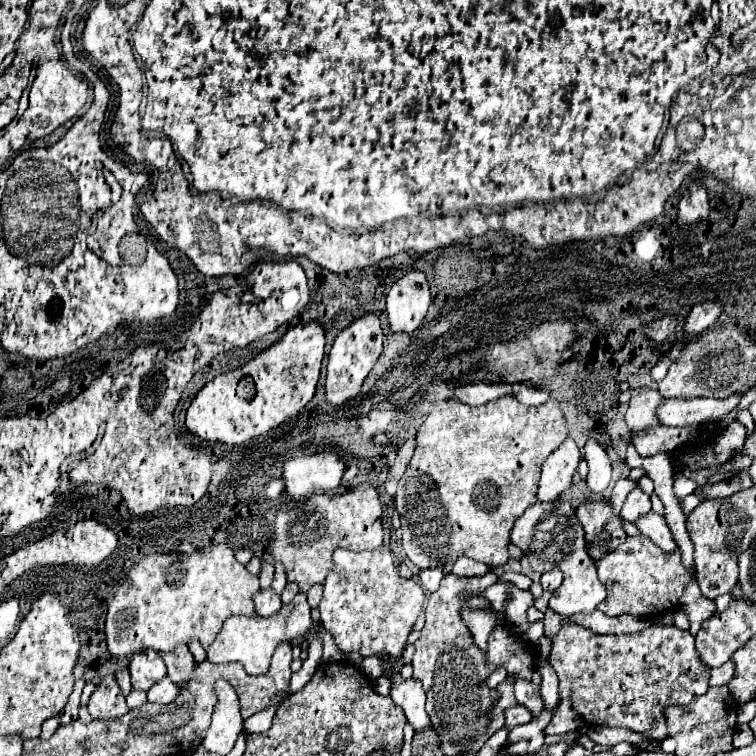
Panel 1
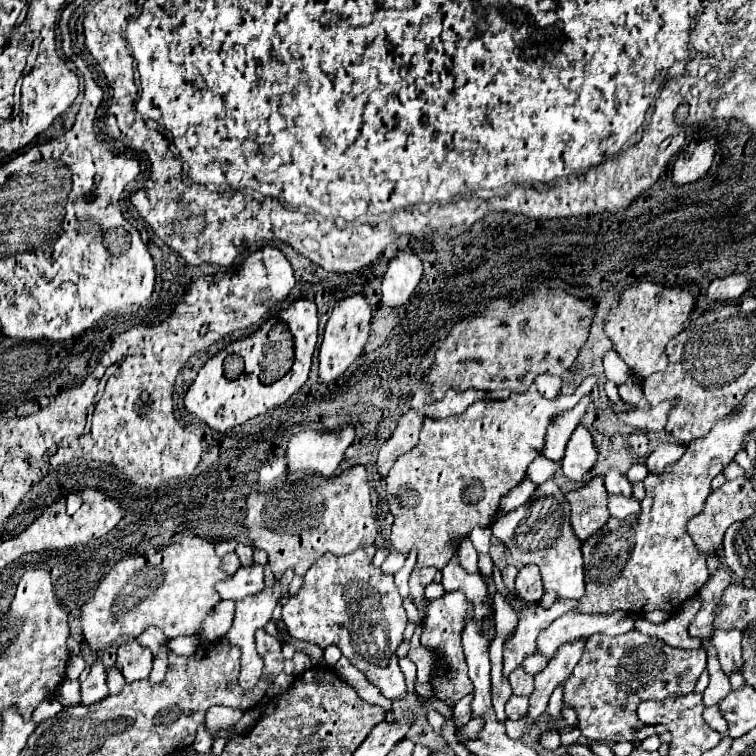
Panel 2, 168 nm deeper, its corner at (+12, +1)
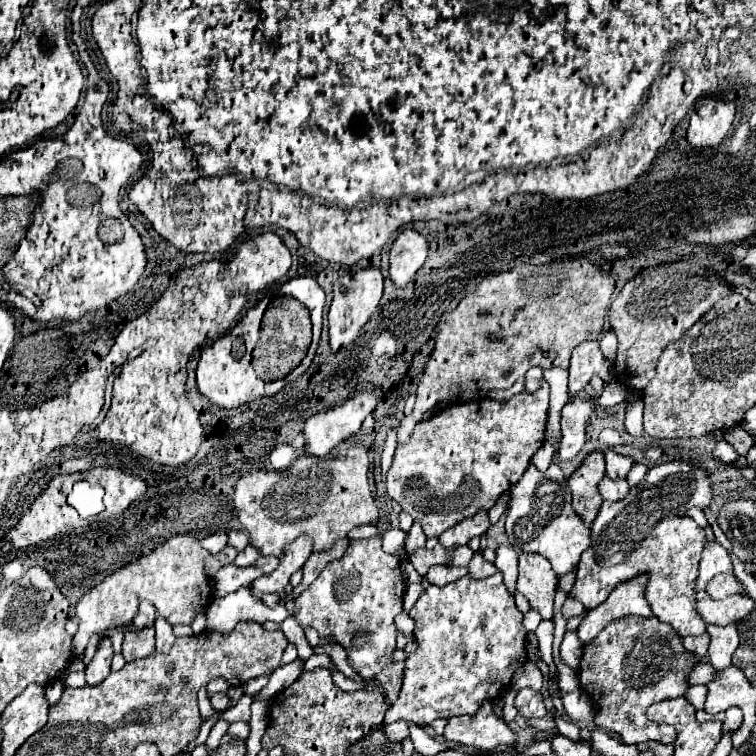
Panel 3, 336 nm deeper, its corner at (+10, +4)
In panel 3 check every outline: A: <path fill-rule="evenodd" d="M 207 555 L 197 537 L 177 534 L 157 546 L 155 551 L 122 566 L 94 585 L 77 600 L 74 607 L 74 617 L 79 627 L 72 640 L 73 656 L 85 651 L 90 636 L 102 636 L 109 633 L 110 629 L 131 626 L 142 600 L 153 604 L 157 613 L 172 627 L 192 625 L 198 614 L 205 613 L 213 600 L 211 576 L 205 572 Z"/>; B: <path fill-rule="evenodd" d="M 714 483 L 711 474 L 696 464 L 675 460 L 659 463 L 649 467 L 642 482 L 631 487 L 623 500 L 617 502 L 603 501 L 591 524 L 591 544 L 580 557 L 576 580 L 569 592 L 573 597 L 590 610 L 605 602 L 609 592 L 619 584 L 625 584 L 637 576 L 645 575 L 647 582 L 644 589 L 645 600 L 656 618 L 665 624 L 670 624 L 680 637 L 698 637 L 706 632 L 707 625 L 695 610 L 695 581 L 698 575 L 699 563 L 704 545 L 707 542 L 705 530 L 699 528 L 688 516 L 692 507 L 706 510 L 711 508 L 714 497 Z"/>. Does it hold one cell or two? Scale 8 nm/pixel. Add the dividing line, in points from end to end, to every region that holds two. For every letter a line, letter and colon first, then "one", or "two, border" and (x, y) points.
A: one
B: one

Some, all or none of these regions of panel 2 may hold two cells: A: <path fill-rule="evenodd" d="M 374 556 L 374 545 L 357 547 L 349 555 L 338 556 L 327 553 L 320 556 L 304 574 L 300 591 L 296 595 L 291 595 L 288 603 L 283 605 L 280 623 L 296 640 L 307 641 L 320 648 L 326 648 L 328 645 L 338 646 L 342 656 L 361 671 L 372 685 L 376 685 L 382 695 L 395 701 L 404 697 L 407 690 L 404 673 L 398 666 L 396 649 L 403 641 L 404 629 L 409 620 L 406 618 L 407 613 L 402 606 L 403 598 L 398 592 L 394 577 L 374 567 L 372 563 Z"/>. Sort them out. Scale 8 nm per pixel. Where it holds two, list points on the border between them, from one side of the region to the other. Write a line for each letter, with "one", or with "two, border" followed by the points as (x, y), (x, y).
A: one

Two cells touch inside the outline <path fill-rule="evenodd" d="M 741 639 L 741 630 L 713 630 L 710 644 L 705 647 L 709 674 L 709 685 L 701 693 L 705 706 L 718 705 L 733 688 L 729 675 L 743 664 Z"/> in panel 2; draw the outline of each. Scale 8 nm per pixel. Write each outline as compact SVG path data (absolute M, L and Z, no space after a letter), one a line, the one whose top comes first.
M716 629L710 637L709 643L716 648L721 670L727 676L734 671L739 671L743 664L741 639L741 630Z
M708 644L705 647L707 653L707 673L709 674L709 685L704 692L702 698L705 706L715 706L728 695L733 688L724 671L721 670L718 653L716 648Z

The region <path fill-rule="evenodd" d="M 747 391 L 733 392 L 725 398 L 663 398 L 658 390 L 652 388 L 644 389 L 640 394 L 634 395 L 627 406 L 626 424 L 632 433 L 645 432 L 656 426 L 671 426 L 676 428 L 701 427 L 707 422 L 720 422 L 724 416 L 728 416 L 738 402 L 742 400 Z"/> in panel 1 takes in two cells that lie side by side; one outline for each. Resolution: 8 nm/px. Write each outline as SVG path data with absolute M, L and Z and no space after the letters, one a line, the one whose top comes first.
M652 388L644 389L640 394L634 395L627 406L626 424L632 433L645 432L650 428L660 426L660 417L657 409L663 403L662 395Z
M747 391L733 392L725 398L667 398L660 403L657 415L663 426L701 427L707 422L720 422L728 416Z

